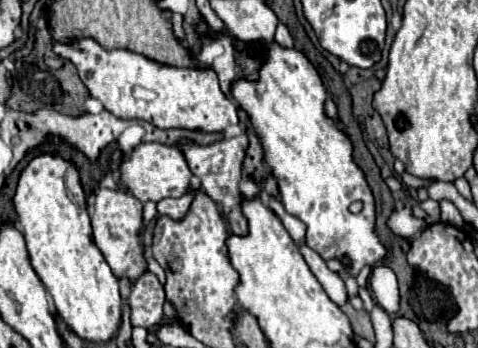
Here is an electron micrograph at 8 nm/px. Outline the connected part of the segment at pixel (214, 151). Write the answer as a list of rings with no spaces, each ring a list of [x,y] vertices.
[[[241,133],[233,139],[223,139],[211,145],[189,145],[183,147],[185,161],[191,169],[193,175],[201,179],[201,189],[223,209],[225,219],[231,227],[233,233],[245,235],[247,233],[247,221],[241,213],[241,191],[239,191],[239,179],[241,179],[241,161],[245,157],[245,147],[247,147],[247,135]]]

